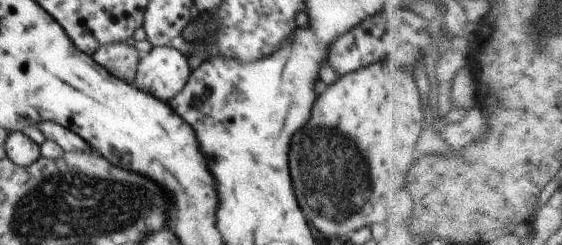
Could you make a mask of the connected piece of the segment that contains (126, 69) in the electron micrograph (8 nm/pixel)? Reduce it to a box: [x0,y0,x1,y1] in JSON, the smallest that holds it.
[92,42,140,84]

